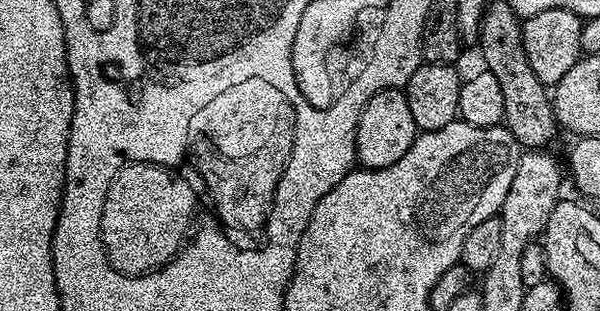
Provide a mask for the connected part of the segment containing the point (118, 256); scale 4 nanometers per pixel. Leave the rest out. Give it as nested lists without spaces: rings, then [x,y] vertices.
[[[148,161],[123,165],[114,175],[102,203],[100,242],[104,244],[108,262],[119,273],[160,269],[179,253],[180,237],[184,237],[184,229],[188,229],[188,217],[192,217],[192,193],[188,193],[188,185],[184,185],[184,181],[176,181],[178,176],[179,172],[167,165],[152,165]]]

